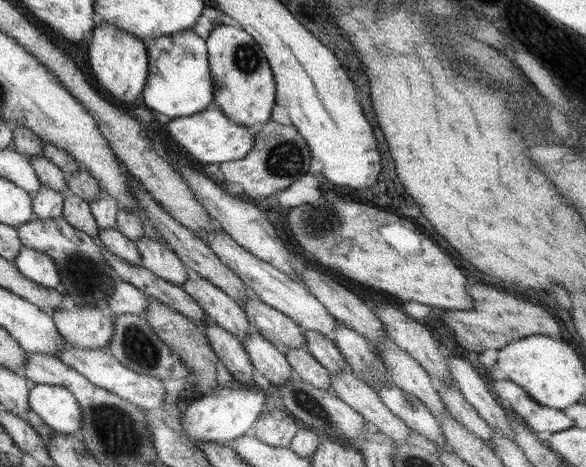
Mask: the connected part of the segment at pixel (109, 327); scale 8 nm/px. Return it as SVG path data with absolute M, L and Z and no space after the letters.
M102 306L58 309L52 314L63 339L81 348L107 347L113 337L115 317L107 317Z

